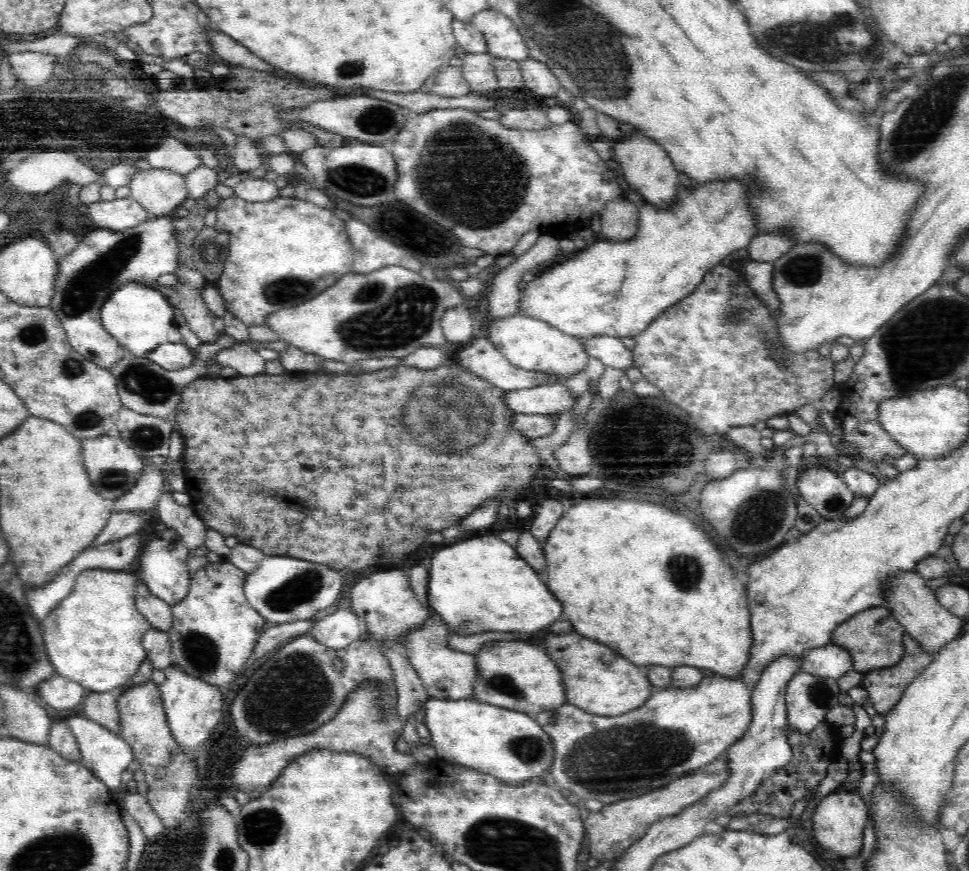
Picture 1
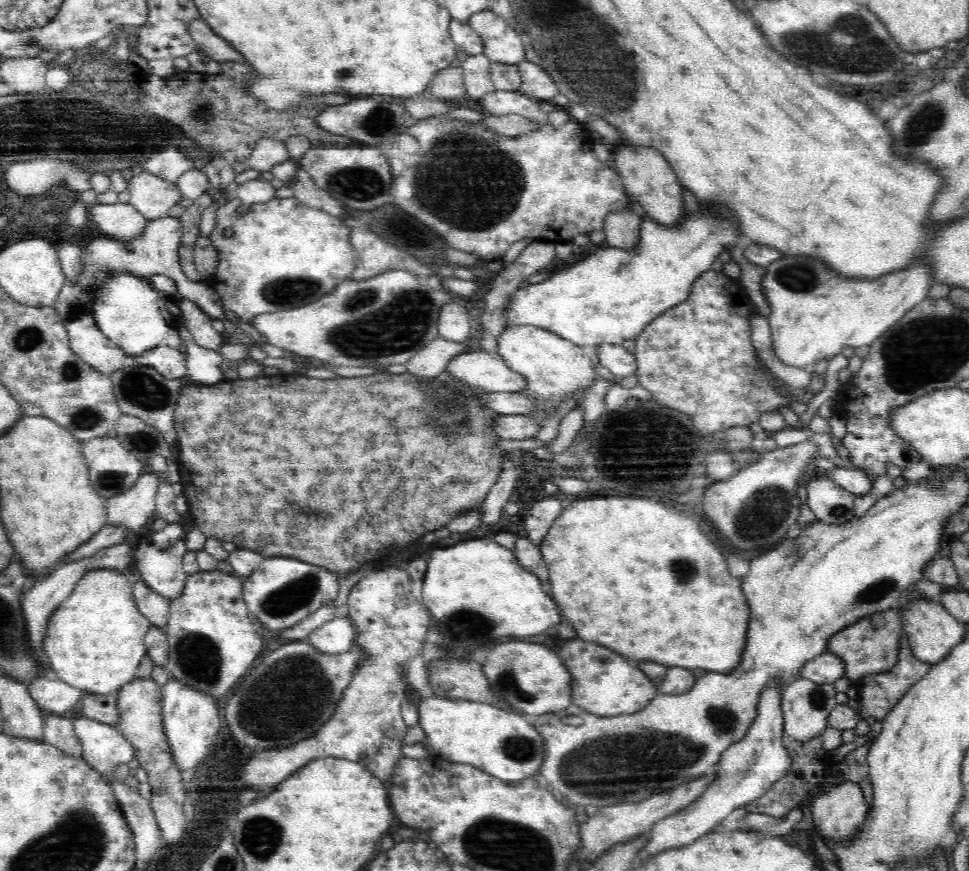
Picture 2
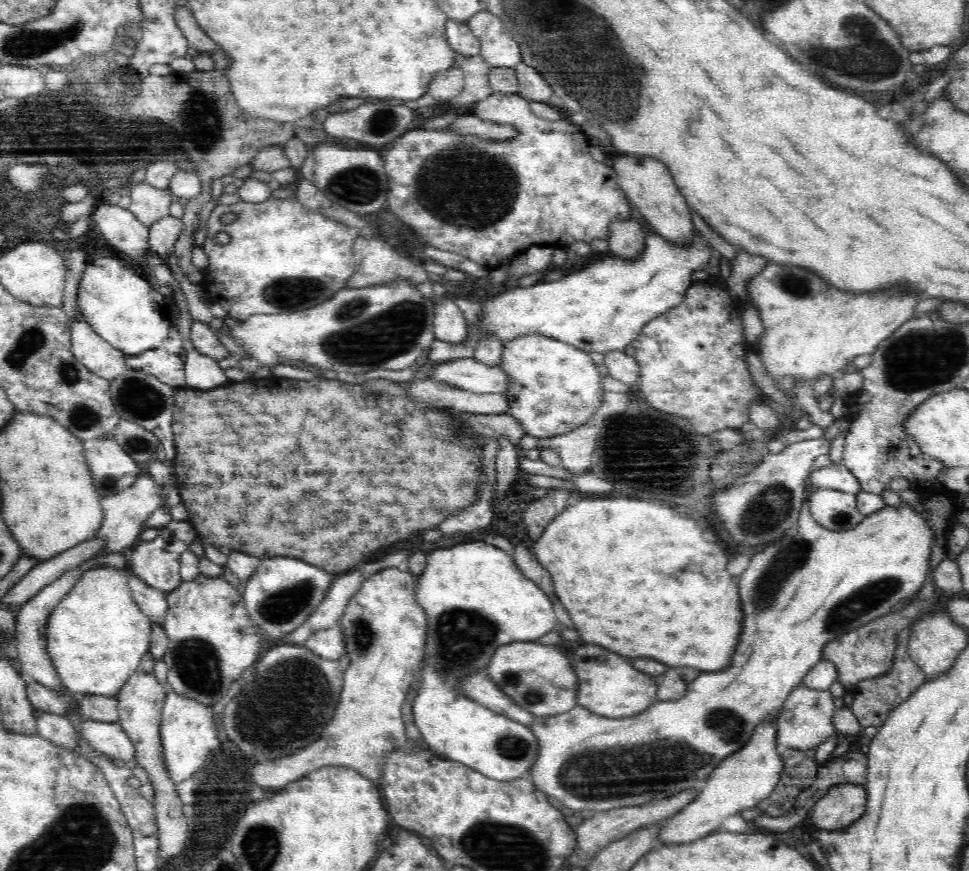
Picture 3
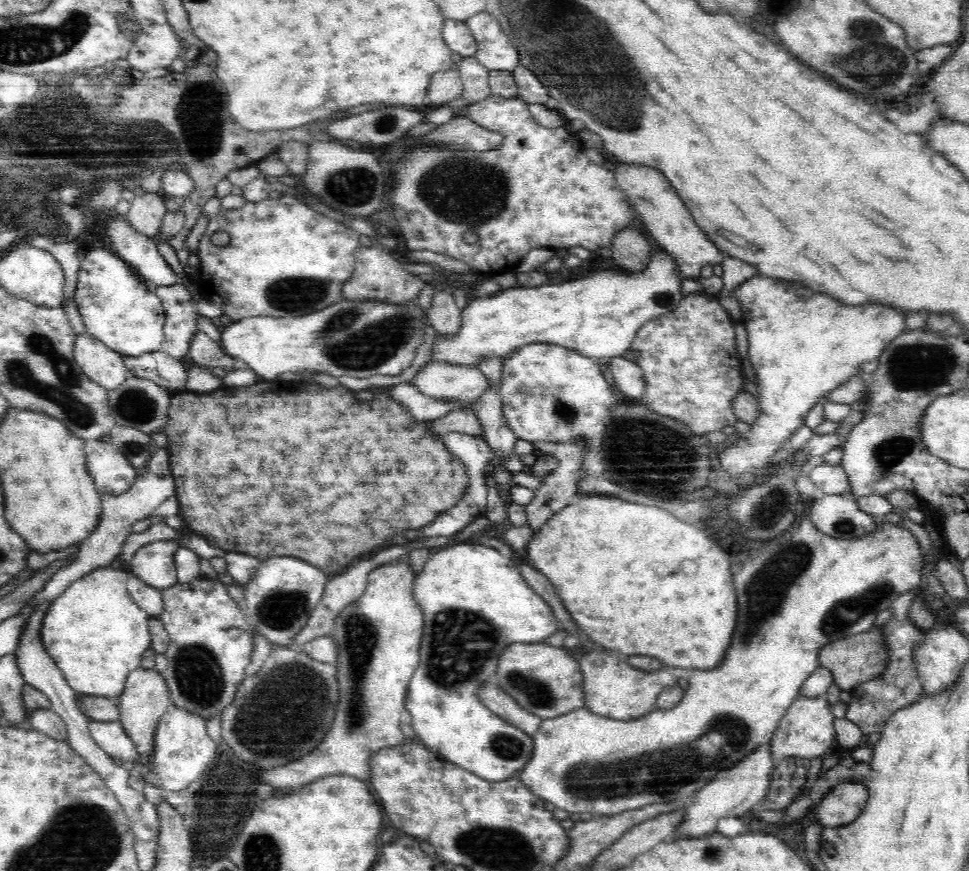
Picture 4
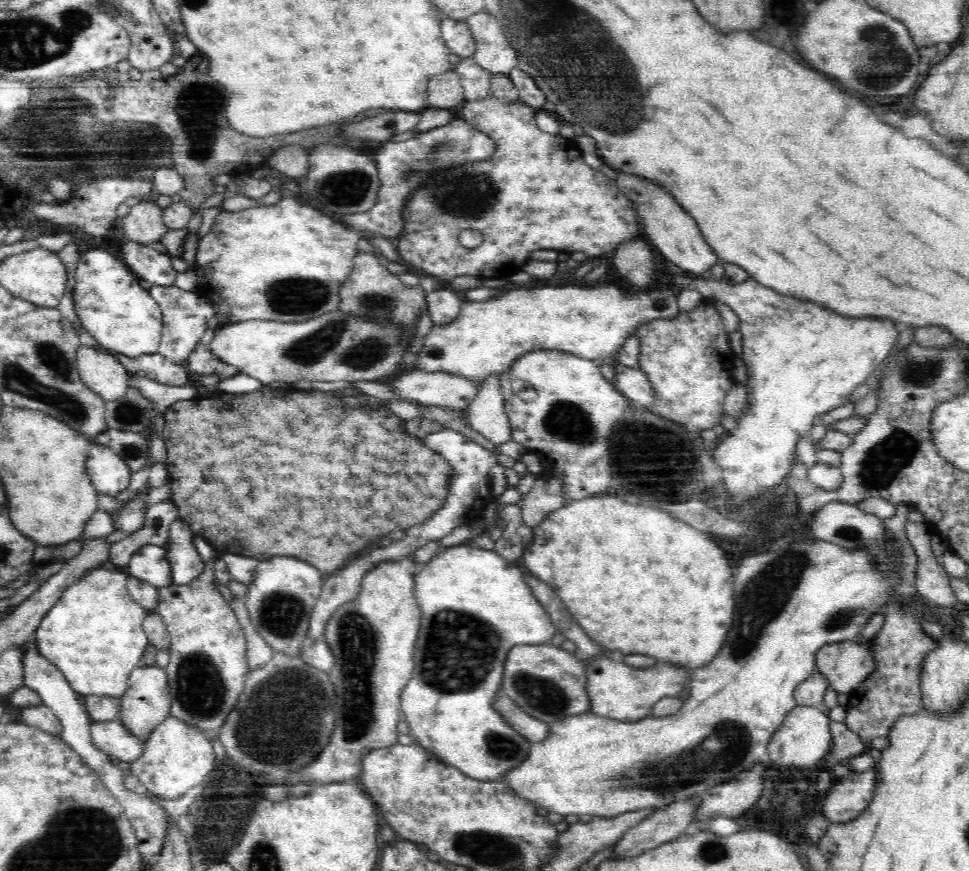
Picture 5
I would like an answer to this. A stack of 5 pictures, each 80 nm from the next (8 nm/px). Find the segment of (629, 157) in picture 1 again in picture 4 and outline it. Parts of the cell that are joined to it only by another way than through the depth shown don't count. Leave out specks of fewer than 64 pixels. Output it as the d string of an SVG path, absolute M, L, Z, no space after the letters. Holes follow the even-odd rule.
M620 162L615 168L615 177L631 208L638 212L642 224L646 226L648 238L655 240L658 246L669 251L669 254L678 260L678 267L681 268L681 275L684 278L700 281L703 266L721 265L725 260L726 255L698 230L692 214L684 208L682 200L678 198L678 194L674 194L674 188L668 184L668 180L662 174L658 174L650 166Z

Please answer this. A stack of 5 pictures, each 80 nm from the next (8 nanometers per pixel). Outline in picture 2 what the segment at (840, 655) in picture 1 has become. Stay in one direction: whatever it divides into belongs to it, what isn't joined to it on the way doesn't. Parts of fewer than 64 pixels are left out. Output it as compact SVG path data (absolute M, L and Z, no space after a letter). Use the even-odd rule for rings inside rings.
M829 651L815 655L808 660L800 672L801 678L812 679L814 683L832 683L845 676L845 662Z

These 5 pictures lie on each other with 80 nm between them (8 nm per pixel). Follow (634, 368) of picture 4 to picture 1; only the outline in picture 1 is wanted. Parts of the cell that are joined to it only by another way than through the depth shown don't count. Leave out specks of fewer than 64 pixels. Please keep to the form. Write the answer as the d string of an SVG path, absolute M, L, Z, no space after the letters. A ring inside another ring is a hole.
M594 335L582 338L582 344L589 356L598 358L604 366L624 372L633 367L630 342L610 335Z

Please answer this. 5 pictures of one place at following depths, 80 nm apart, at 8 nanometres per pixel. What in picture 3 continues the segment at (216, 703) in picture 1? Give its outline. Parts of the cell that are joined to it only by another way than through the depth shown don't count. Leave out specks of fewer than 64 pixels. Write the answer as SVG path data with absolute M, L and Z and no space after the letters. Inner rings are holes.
M168 688L163 704L161 734L165 746L166 767L174 783L180 784L188 780L218 748L218 734L214 728L216 721L212 714L207 704L198 703L197 700L182 696L179 692Z

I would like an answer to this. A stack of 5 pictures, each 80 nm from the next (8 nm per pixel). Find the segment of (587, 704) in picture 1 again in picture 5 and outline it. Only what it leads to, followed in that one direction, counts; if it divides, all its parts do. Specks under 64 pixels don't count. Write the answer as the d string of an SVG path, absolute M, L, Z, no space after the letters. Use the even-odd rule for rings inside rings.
M598 658L594 662L588 664L586 668L588 674L588 696L592 700L592 712L598 716L606 717L614 720L632 720L638 721L646 716L650 716L654 707L662 698L678 697L682 690L686 688L686 684L691 680L691 669L682 670L678 666L670 666L670 664L660 664L654 668L630 668L622 662L612 662L608 658Z

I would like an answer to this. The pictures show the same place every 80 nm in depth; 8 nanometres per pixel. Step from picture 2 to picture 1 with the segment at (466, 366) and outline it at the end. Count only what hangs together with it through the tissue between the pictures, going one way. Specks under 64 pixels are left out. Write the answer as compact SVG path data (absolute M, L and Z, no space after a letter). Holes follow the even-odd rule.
M485 338L474 340L458 354L458 358L469 365L476 375L481 375L481 378L488 379L493 386L504 387L509 392L542 385L554 378L545 372L514 366L502 351Z

